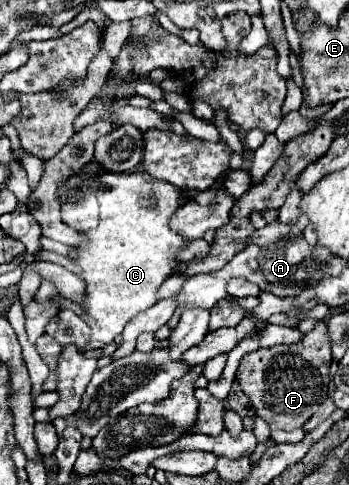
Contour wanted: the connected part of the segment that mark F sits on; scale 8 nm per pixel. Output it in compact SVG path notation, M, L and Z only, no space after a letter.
M318 320L314 330L304 334L298 344L280 344L270 352L250 352L242 358L236 378L240 380L242 392L250 398L258 416L262 416L270 430L294 430L318 410L320 402L328 396L330 384L330 338L326 334L324 320Z

